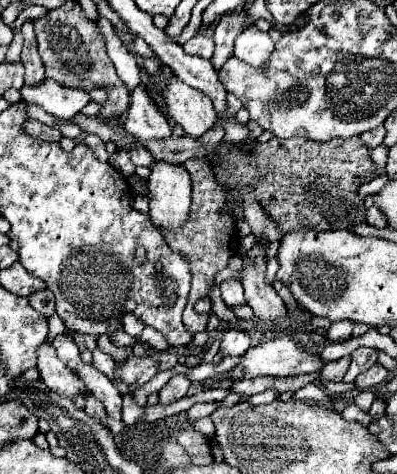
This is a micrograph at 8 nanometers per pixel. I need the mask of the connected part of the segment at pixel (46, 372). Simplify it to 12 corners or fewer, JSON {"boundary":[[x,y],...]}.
{"boundary":[[41,344],[37,370],[49,390],[77,398],[79,378]]}

